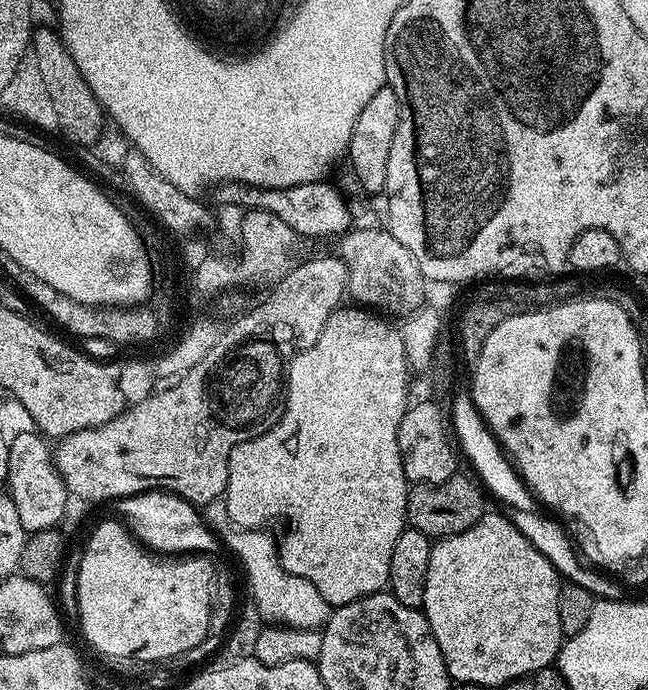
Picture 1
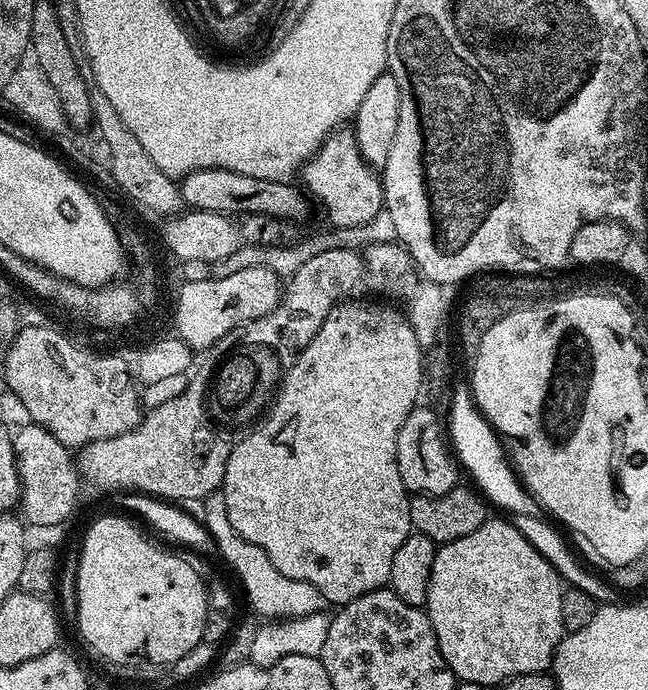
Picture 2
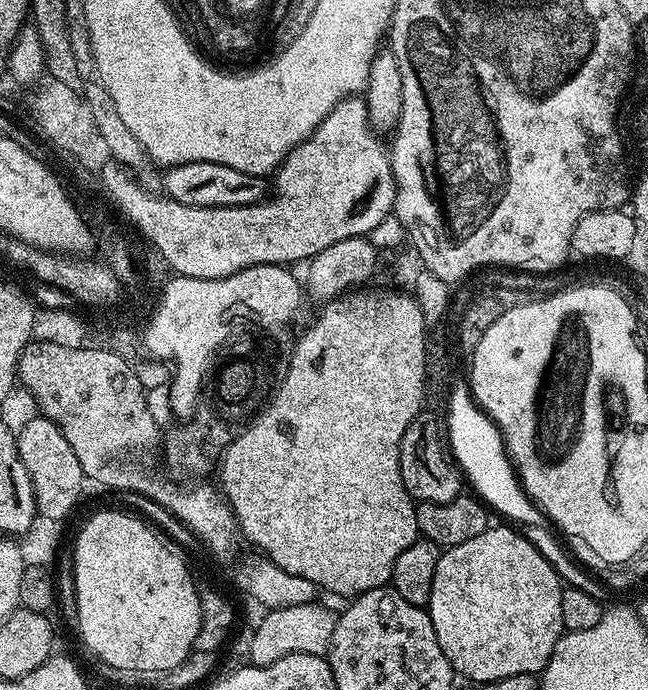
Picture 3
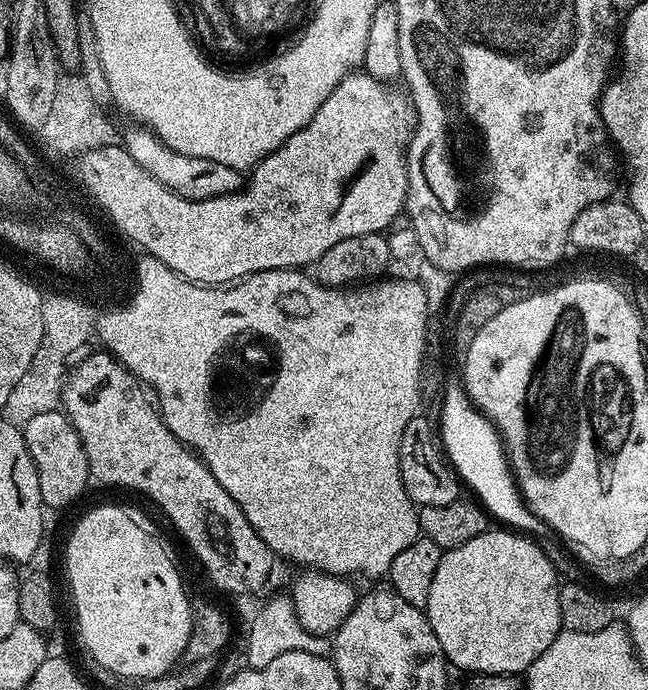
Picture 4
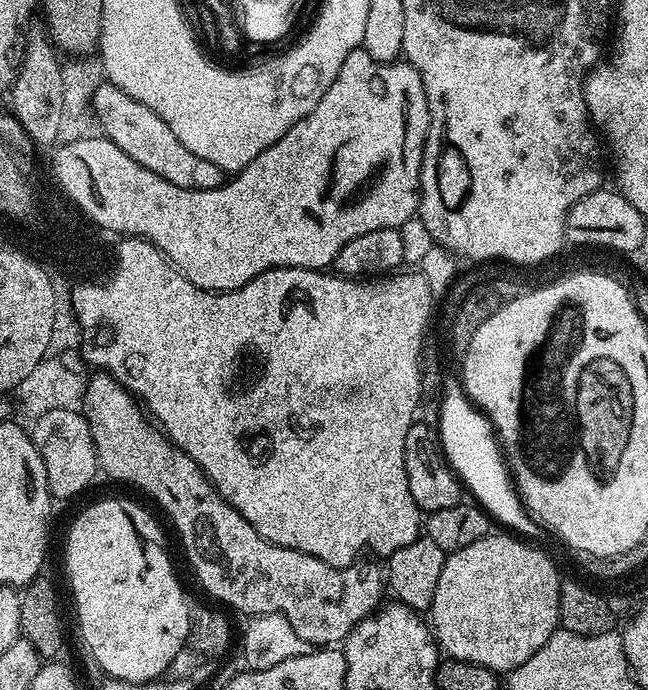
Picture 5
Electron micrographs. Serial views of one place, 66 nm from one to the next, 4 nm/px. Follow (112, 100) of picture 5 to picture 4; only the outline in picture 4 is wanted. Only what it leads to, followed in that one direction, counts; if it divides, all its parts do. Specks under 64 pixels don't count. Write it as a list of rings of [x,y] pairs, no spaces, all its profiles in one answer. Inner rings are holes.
[[[132,126],[122,132],[122,147],[142,166],[150,178],[162,182],[166,190],[174,190],[187,200],[205,200],[206,198],[218,198],[222,194],[234,194],[239,188],[244,187],[246,176],[241,169],[234,166],[222,166],[222,162],[214,162],[210,158],[194,158],[190,154],[178,154],[160,143],[152,135],[152,129],[143,126]]]

